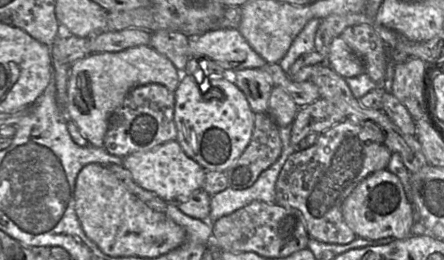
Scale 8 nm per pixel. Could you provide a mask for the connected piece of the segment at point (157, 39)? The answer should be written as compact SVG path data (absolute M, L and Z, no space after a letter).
M158 30L151 33L150 46L167 57L178 70L184 70L191 58L189 40L180 32Z

